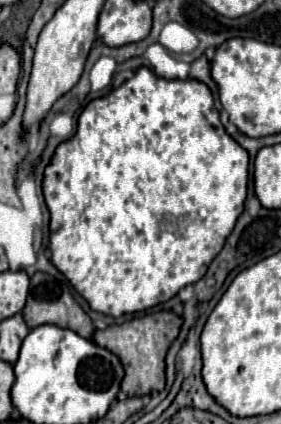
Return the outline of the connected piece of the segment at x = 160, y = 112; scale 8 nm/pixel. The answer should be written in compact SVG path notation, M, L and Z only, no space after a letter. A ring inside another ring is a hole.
M139 67L131 79L127 79L121 87L111 89L109 95L103 95L99 99L93 99L79 115L77 119L77 131L71 139L59 143L55 149L49 165L45 167L43 175L43 195L47 209L51 213L49 219L49 249L51 249L51 263L69 279L69 283L75 287L75 291L85 297L89 307L93 311L119 317L125 313L137 313L143 309L149 309L153 305L159 305L171 297L177 295L179 289L183 289L189 283L199 281L205 273L209 263L217 257L221 251L227 235L233 231L237 217L243 213L243 201L247 193L247 177L249 177L249 155L247 151L231 139L221 121L219 111L215 109L215 99L209 91L209 87L195 79L161 79L151 69Z

